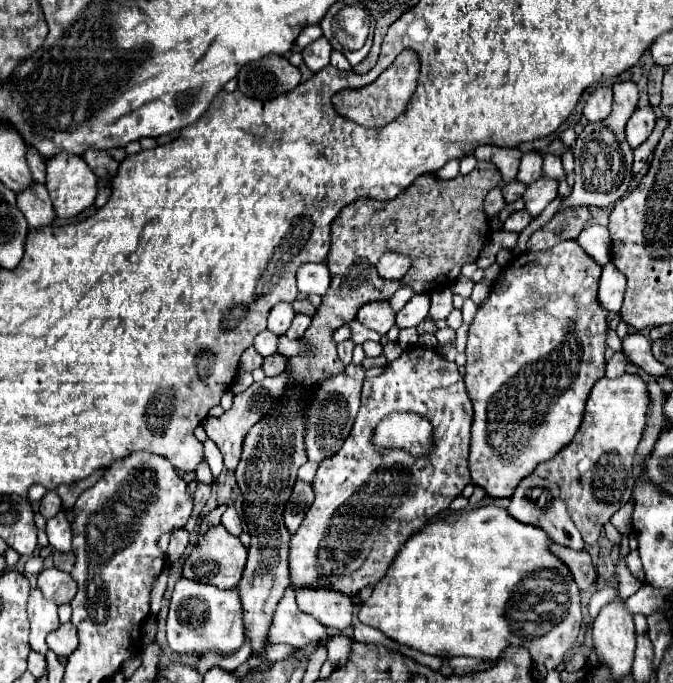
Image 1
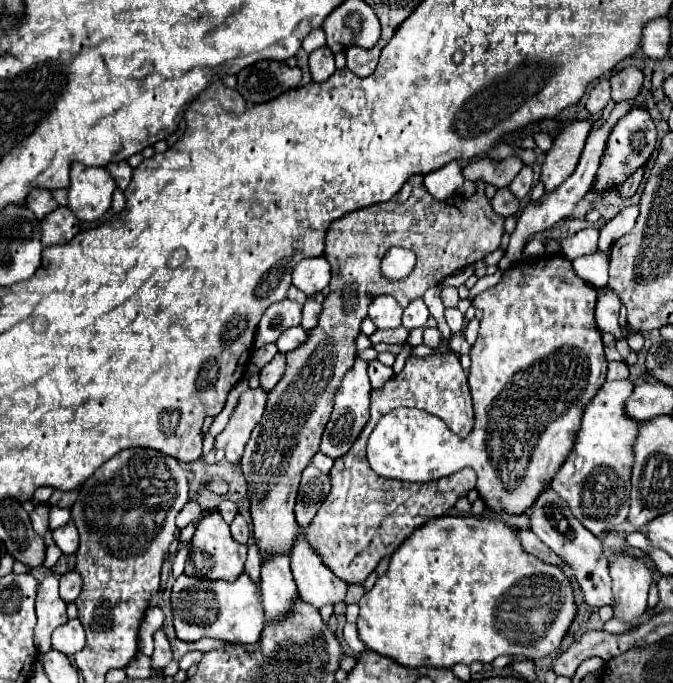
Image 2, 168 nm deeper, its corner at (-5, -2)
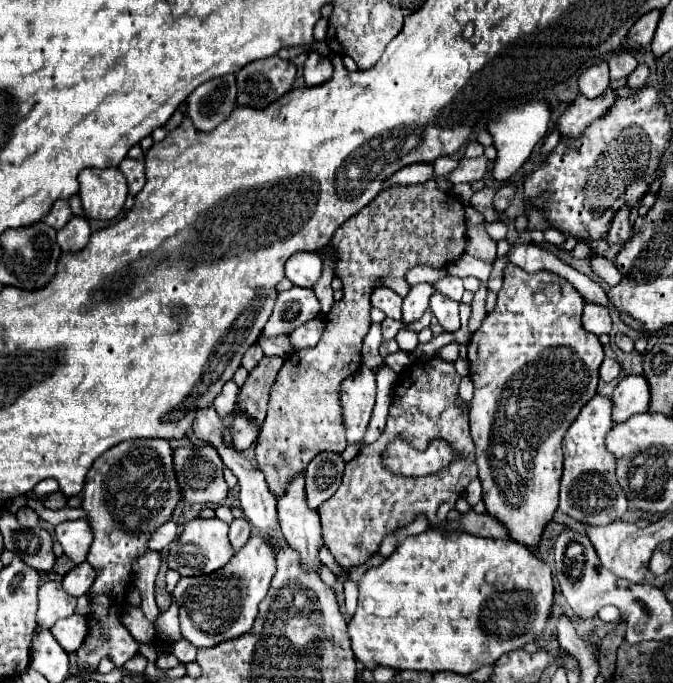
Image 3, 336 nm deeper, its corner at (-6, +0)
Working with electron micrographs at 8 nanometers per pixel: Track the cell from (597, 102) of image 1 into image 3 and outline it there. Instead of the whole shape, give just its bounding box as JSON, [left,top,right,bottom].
[579,62,609,98]

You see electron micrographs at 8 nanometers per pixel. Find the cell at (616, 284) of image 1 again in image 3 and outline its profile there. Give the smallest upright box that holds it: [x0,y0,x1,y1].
[583,304,611,336]

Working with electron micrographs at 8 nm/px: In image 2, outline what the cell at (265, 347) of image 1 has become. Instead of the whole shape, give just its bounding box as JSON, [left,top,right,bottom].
[276,326,308,354]

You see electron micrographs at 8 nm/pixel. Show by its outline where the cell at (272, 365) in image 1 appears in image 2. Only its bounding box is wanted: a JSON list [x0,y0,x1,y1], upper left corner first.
[260,354,286,392]

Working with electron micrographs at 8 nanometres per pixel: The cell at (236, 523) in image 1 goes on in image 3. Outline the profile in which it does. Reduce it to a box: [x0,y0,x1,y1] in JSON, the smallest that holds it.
[229,518,251,550]

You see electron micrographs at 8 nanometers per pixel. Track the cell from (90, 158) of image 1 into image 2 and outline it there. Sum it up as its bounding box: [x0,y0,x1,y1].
[108,162,132,190]

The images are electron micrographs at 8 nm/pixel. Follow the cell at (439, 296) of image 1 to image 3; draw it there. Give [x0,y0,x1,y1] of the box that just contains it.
[435,276,463,302]

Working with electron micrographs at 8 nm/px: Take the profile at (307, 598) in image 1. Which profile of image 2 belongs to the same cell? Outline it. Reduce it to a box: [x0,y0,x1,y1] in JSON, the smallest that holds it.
[290,528,346,608]

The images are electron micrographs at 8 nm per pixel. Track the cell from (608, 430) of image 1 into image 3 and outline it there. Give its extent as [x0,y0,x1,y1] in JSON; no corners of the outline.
[559,396,629,524]

